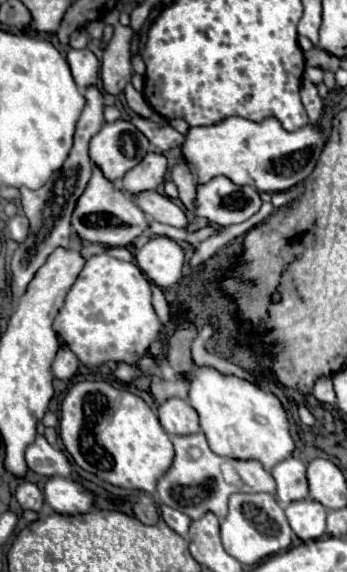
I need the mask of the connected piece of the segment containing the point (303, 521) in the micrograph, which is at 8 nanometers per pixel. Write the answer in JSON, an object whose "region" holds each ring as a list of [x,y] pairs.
{"region":[[[311,498],[291,502],[285,508],[285,514],[289,518],[289,524],[293,532],[305,542],[305,540],[317,540],[325,534],[327,526],[327,508]]]}

